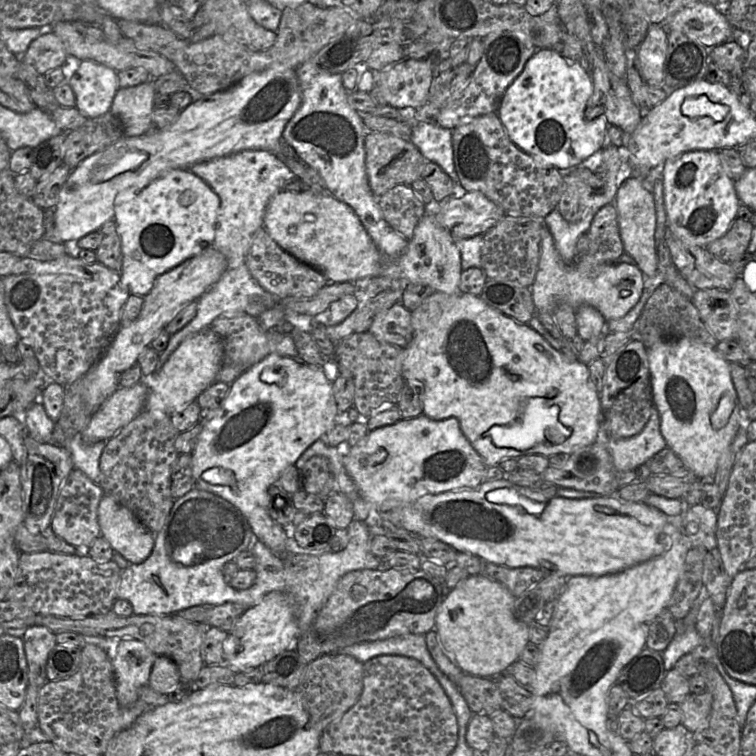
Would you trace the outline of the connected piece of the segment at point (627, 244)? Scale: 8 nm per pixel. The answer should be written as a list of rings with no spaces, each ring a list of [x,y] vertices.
[[[632,176],[624,180],[617,189],[613,204],[617,211],[624,252],[636,261],[645,278],[655,277],[658,274],[658,259],[655,241],[656,214],[652,193],[646,189],[642,179]]]

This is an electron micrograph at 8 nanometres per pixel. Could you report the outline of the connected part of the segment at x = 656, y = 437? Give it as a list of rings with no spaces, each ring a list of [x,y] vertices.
[[[655,406],[644,428],[629,438],[607,437],[607,448],[618,473],[646,464],[655,454],[667,447],[660,432],[660,416]]]

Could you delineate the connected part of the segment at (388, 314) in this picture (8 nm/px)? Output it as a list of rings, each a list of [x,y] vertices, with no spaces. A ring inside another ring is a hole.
[[[396,303],[376,316],[368,332],[381,342],[405,349],[413,339],[411,311]]]

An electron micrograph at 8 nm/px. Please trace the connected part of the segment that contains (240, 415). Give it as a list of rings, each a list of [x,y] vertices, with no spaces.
[[[269,354],[241,373],[230,384],[229,392],[221,406],[217,410],[212,411],[207,417],[200,418],[199,420],[200,422],[203,419],[203,425],[196,445],[191,452],[194,488],[211,492],[232,503],[246,517],[257,539],[276,553],[284,553],[286,551],[287,531],[275,522],[268,513],[268,489],[272,484],[277,482],[280,475],[287,467],[295,465],[298,458],[311,444],[322,438],[337,422],[339,422],[339,414],[332,392],[332,385],[333,383],[328,379],[322,367],[307,365],[297,358]]]

